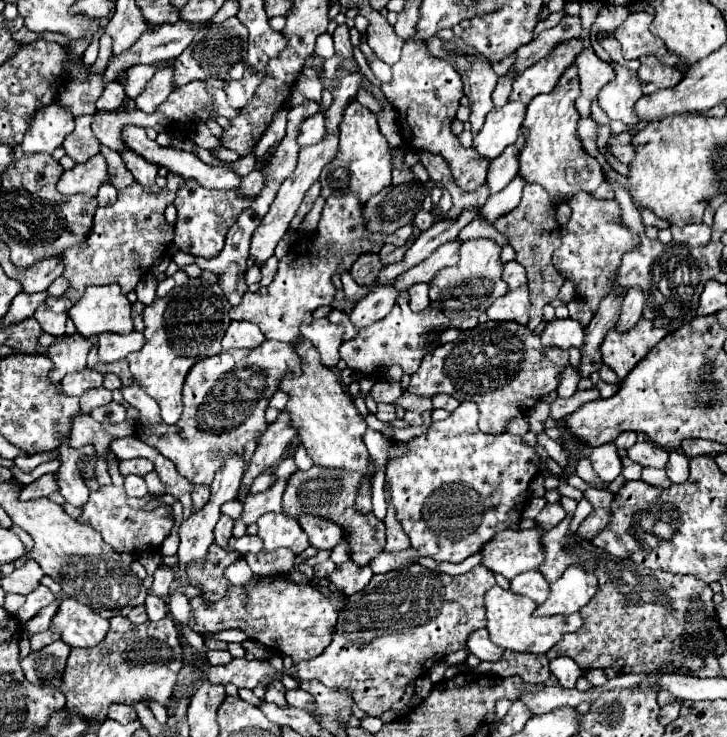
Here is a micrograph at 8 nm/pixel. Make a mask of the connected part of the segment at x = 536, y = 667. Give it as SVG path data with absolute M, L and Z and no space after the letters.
M505 650L503 658L499 662L481 662L477 666L477 672L501 674L501 676L517 674L527 684L545 684L547 678L551 676L549 658L545 654L511 652L511 650Z

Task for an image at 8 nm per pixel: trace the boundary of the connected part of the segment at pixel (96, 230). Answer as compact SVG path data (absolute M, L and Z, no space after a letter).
M177 174L167 176L167 188L155 186L153 190L145 190L135 182L125 192L119 192L113 206L97 208L93 218L93 234L89 234L95 236L95 246L85 246L85 250L81 250L81 246L73 246L73 250L65 250L65 254L61 254L61 262L65 266L63 278L69 282L65 296L71 302L77 302L85 286L91 284L119 284L125 294L135 290L141 280L141 272L145 278L153 262L167 254L173 240L173 226L165 222L163 210L173 202L179 184L181 176Z

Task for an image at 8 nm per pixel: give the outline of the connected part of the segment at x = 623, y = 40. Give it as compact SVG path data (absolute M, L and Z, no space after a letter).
M633 12L615 30L615 38L623 46L623 58L633 60L633 58L641 58L645 54L653 54L653 56L661 58L663 64L675 66L677 60L669 60L669 52L665 50L665 44L649 32L651 22L653 22L653 16L649 12Z

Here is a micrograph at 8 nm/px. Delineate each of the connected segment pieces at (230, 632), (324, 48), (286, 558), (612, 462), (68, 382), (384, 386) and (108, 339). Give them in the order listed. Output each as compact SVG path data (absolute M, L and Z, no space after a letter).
M226 629L219 630L219 632L213 632L213 634L207 634L205 638L215 638L215 640L225 640L225 642L242 643L245 638L245 633L239 629Z
M321 34L321 38L317 38L313 56L323 60L323 62L333 56L333 38L331 38L331 34Z
M279 548L272 552L261 550L257 554L245 554L245 560L253 574L269 576L269 574L285 574L289 568L293 568L296 555L287 548Z
M613 442L593 448L589 460L603 482L613 482L621 474L621 460L617 456L617 446Z
M81 370L77 374L69 374L61 380L61 390L67 394L67 396L77 396L81 398L87 390L91 388L99 388L103 384L103 374L95 372L95 370Z
M379 380L379 382L375 382L373 388L371 388L371 396L375 398L375 402L391 404L391 402L397 400L401 394L403 394L403 386L401 386L401 382Z
M103 332L97 336L99 344L99 360L101 362L117 362L127 358L127 354L141 350L145 338L141 332L131 332L131 334L113 334L113 332Z

